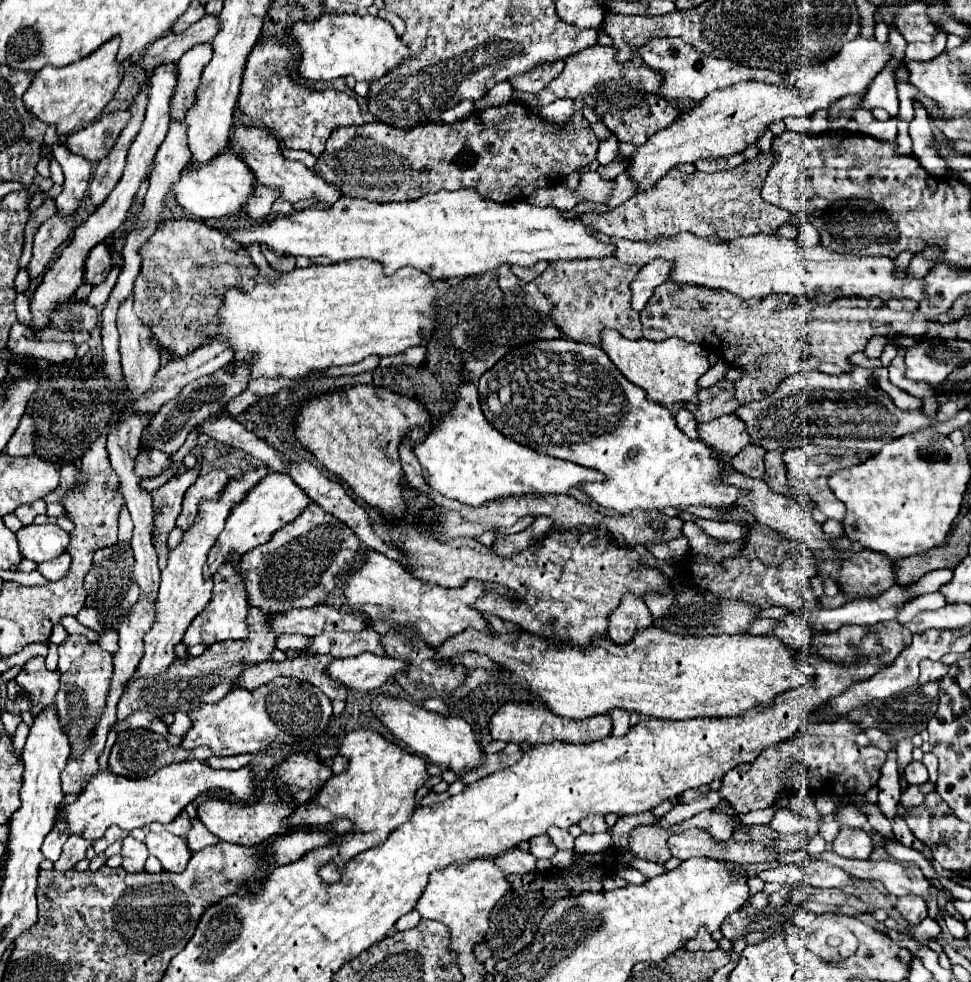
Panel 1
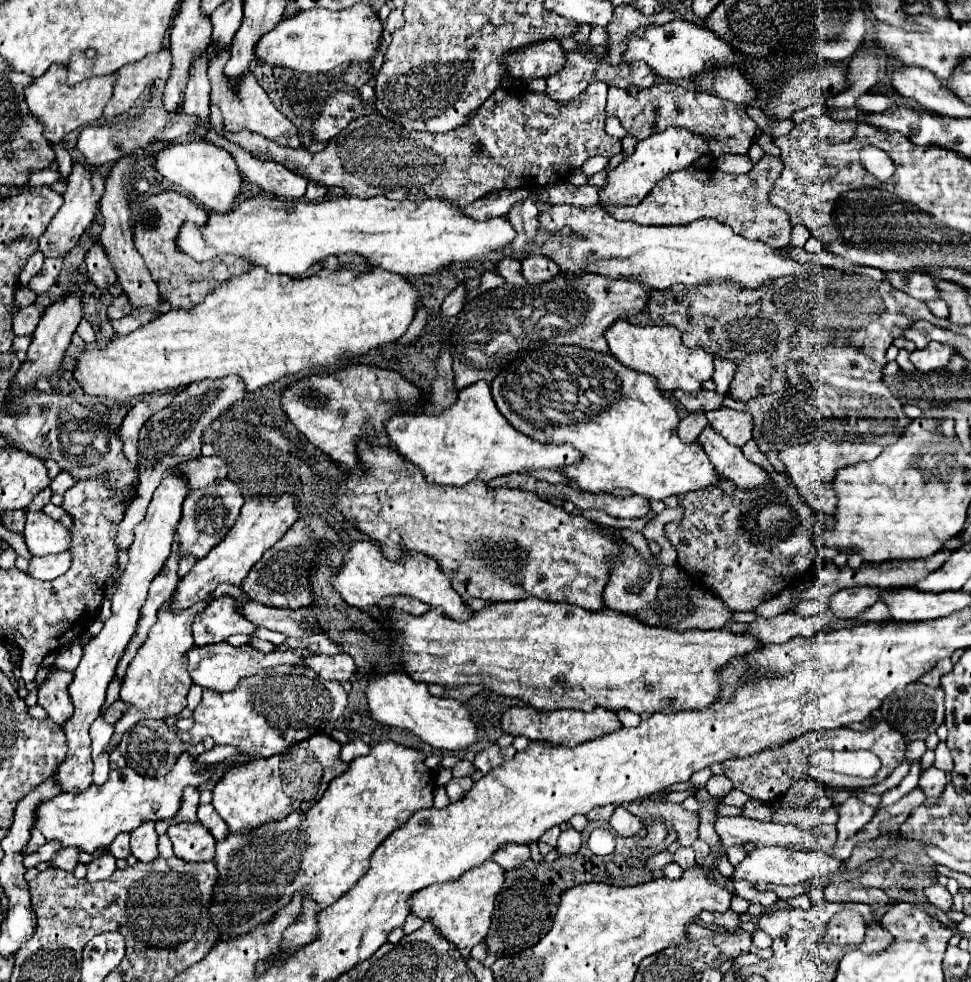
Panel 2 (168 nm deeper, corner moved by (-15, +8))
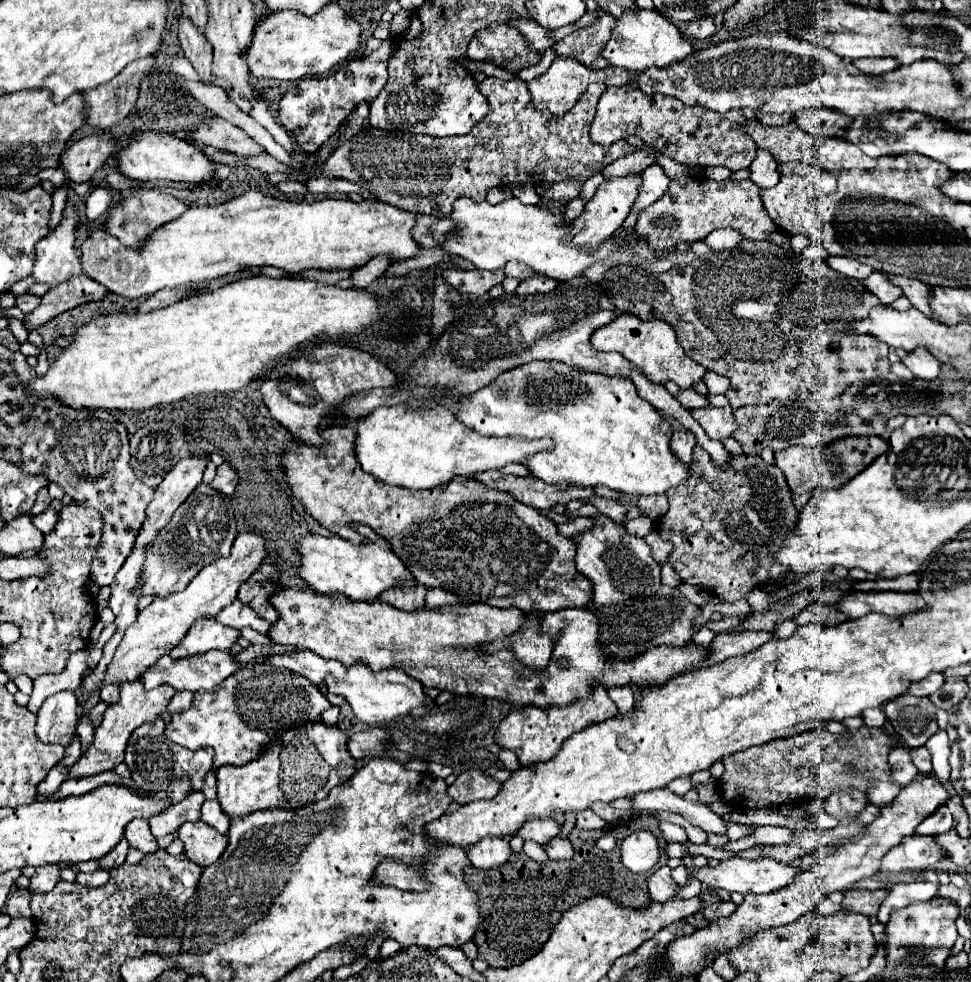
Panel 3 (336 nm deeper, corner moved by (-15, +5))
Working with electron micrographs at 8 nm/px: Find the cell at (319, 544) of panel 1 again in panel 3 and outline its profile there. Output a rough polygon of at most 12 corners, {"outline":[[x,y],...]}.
{"outline":[[276,554],[238,590],[248,604],[268,622],[280,618],[270,604],[282,590]]}

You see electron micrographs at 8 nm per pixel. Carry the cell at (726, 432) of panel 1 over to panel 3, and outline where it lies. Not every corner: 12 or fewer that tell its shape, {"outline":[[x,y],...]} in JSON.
{"outline":[[730,406],[692,410],[712,440],[726,440],[738,430]]}

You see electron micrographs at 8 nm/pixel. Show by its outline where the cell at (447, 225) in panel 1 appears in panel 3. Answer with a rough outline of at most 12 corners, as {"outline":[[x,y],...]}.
{"outline":[[246,192],[82,270],[128,298],[240,268],[416,258],[416,214],[380,200]]}

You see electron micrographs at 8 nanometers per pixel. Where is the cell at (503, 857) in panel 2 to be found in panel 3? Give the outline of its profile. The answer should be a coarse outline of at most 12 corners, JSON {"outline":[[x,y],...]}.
{"outline":[[484,838],[466,854],[476,868],[498,868],[512,856],[508,840]]}

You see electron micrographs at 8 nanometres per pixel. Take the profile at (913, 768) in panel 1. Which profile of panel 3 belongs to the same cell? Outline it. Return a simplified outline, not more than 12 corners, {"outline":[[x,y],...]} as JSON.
{"outline":[[940,806],[930,814],[916,834],[934,836],[952,828],[950,808]]}

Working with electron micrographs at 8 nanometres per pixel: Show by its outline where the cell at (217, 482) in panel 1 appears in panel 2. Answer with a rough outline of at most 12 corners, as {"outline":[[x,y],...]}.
{"outline":[[230,479],[192,489],[178,523],[180,557],[204,559],[244,497]]}

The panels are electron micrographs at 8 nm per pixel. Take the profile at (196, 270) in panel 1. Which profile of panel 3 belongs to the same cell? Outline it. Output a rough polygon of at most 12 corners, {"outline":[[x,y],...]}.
{"outline":[[160,190],[122,200],[106,222],[128,248],[188,210]]}

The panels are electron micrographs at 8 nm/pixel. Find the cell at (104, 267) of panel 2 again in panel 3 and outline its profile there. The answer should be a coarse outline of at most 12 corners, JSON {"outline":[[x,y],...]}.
{"outline":[[86,274],[50,288],[24,326],[38,328],[70,308],[102,300],[108,290]]}

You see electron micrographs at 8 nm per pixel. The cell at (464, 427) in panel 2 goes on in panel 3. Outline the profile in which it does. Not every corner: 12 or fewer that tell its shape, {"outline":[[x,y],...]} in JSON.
{"outline":[[460,404],[378,408],[364,472],[410,490],[500,470],[552,440],[480,436]]}

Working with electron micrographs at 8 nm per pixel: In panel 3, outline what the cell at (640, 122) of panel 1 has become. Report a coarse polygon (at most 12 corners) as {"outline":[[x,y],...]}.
{"outline":[[608,88],[590,136],[638,136],[692,166],[748,168],[742,110]]}

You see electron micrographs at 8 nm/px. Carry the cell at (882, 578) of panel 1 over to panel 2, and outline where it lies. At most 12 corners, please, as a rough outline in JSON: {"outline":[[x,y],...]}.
{"outline":[[852,587],[832,595],[828,611],[856,619],[882,589]]}

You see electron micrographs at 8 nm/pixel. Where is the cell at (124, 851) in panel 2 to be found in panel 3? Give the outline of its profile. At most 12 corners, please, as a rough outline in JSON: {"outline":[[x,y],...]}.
{"outline":[[122,840],[100,860],[102,870],[124,864],[128,842]]}

